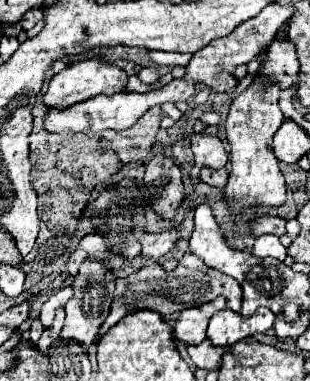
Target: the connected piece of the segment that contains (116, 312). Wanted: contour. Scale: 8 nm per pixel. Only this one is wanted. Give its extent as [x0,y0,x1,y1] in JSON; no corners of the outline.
[100,255,242,335]

